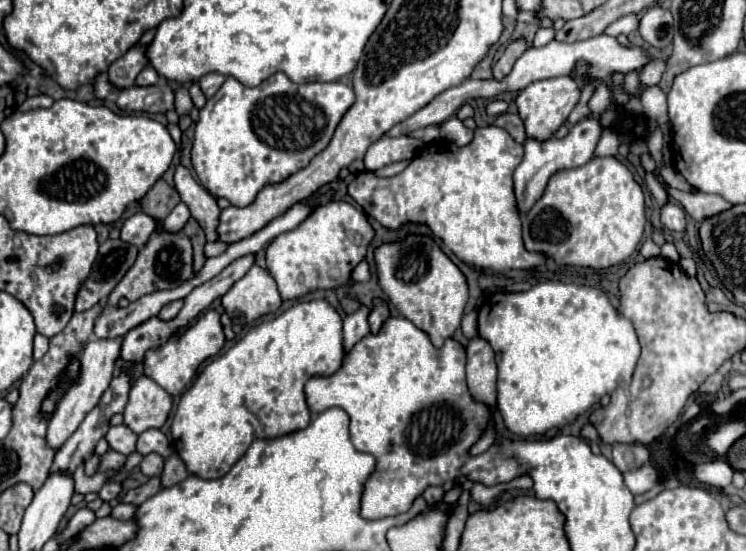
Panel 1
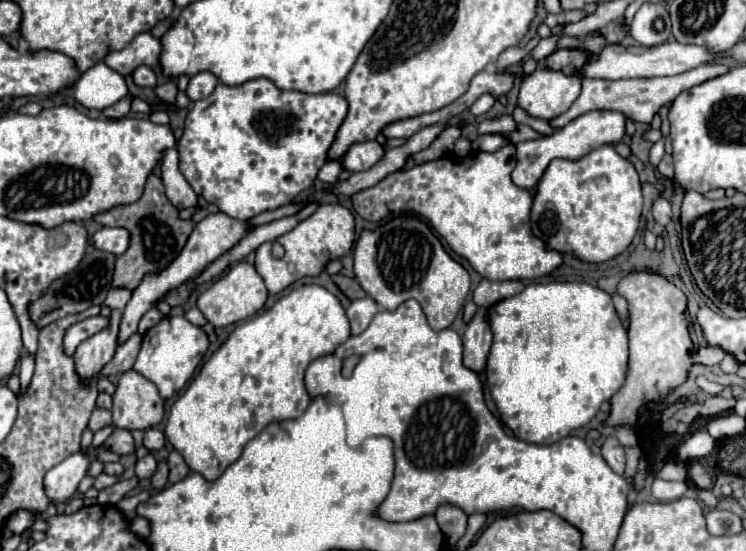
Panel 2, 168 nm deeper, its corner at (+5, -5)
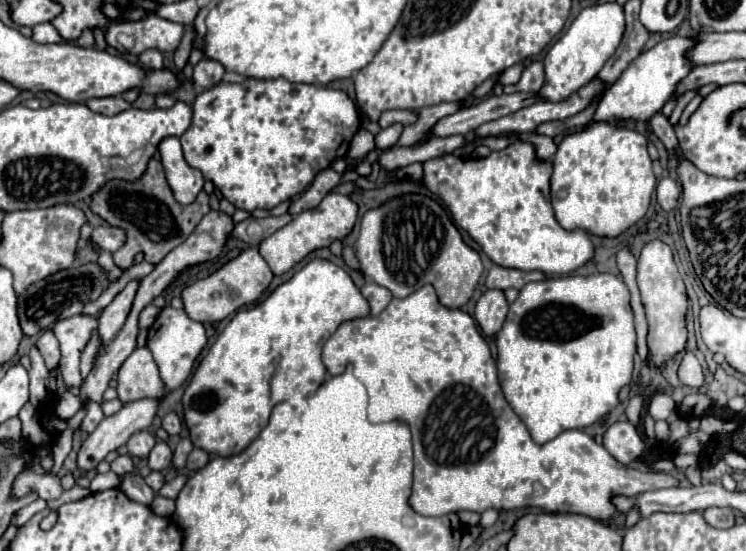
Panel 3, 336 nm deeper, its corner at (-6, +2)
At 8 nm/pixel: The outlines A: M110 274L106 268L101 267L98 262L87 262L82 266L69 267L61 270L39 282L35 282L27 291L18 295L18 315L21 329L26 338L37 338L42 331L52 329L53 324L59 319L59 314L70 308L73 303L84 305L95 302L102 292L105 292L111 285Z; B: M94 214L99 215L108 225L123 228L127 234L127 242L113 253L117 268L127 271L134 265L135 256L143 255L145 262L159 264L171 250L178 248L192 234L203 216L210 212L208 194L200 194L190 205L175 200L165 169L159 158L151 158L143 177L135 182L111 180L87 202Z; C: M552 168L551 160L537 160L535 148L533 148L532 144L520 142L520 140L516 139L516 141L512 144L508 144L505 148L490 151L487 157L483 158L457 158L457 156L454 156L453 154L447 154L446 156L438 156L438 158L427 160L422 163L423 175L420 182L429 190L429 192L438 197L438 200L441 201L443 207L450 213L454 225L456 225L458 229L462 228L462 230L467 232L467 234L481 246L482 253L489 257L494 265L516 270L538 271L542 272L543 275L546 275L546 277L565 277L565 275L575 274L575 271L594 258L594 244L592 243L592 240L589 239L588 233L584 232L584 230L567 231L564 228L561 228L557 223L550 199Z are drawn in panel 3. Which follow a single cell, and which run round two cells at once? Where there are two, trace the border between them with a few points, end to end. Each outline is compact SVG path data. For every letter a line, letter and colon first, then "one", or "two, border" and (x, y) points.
A: one
B: one
C: one

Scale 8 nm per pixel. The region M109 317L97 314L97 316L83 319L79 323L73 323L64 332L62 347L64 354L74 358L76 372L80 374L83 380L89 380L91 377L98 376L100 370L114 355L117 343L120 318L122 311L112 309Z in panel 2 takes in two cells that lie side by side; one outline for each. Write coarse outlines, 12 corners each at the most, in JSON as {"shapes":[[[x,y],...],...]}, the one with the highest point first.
{"shapes":[[[123,314],[80,343],[73,355],[83,380],[98,376],[119,347]],[[109,317],[73,323],[64,332],[64,354],[72,357],[84,340],[104,330]]]}

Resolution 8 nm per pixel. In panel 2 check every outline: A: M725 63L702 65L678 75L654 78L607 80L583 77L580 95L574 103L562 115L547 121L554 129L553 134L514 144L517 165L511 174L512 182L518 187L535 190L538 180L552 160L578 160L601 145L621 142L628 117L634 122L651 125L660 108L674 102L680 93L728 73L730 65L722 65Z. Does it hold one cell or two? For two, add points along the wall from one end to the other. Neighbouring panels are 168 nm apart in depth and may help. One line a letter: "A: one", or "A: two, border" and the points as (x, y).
A: two, border (628, 116), (620, 110), (588, 110), (554, 131)

